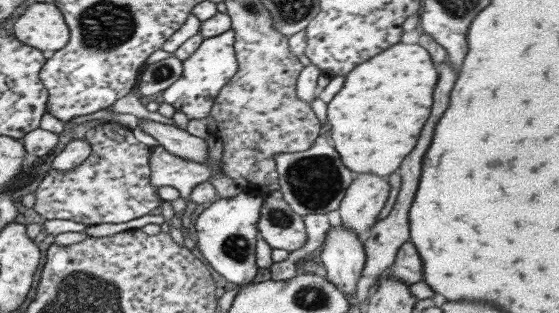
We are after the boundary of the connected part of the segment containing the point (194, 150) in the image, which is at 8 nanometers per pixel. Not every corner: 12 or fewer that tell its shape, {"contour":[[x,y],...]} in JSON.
{"contour":[[139,120],[168,152],[208,165],[208,145],[178,126]]}

